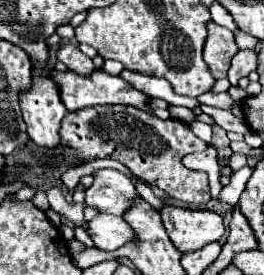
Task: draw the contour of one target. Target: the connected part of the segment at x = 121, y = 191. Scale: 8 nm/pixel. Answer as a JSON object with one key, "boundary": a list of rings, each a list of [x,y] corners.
{"boundary":[[[95,170],[93,186],[85,190],[85,206],[91,206],[99,212],[123,216],[131,206],[131,200],[137,196],[131,180],[117,170]]]}

